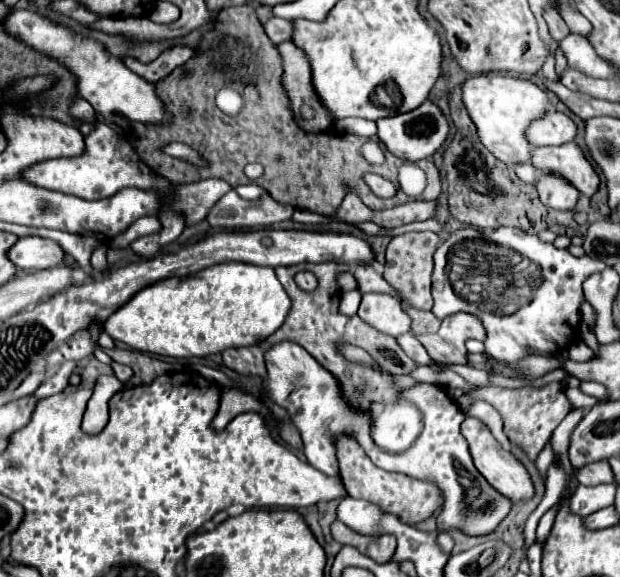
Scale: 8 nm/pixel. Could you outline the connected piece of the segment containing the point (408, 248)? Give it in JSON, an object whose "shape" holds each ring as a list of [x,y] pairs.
{"shape":[[[407,232],[391,238],[387,246],[387,262],[383,278],[403,294],[407,304],[415,304],[415,308],[431,310],[433,296],[431,296],[431,272],[433,272],[433,254],[443,238],[435,232]]]}

